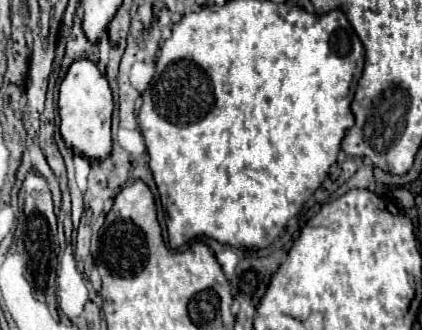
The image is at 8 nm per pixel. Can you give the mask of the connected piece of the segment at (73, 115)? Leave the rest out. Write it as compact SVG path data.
M89 60L73 62L59 88L61 136L65 146L89 160L107 160L111 156L111 112L111 90L97 64Z

